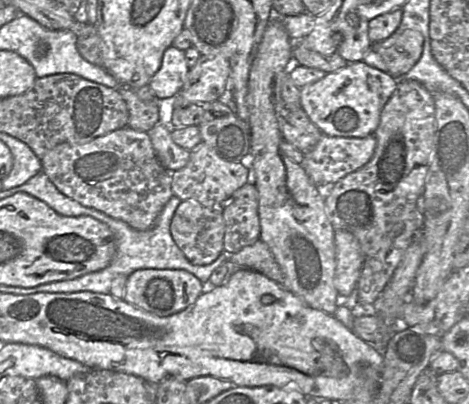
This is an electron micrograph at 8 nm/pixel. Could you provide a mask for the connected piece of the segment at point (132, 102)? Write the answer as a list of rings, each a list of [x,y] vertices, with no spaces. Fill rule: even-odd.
[[[119,88],[119,93],[128,109],[128,127],[142,132],[148,132],[160,122],[160,106],[157,100],[143,101],[137,96],[135,90],[128,88]]]

